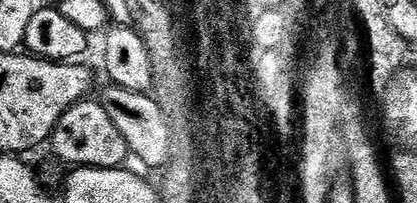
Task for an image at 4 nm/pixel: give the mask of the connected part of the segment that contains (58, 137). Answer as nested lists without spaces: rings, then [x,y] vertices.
[[[84,99],[74,103],[73,106],[59,119],[54,128],[51,146],[53,153],[68,167],[84,167],[86,169],[120,169],[126,164],[125,160],[130,160],[129,144],[123,135],[119,135],[119,127],[111,123],[111,115],[101,106],[100,100]]]

